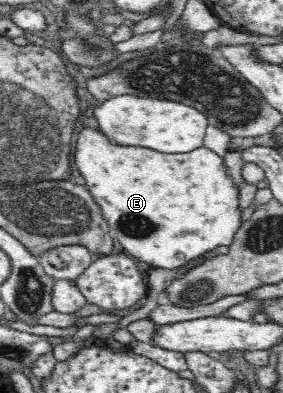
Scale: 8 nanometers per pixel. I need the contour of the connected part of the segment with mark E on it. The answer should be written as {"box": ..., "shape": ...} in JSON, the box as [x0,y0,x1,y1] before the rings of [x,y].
{"box":[76,127,243,270],"shape":[[[89,127],[79,133],[76,145],[76,164],[89,186],[88,191],[101,207],[112,238],[117,239],[132,258],[167,270],[177,269],[218,246],[233,244],[243,222],[243,209],[239,206],[239,189],[224,161],[223,156],[205,145],[179,154],[115,145],[101,131]]]}

